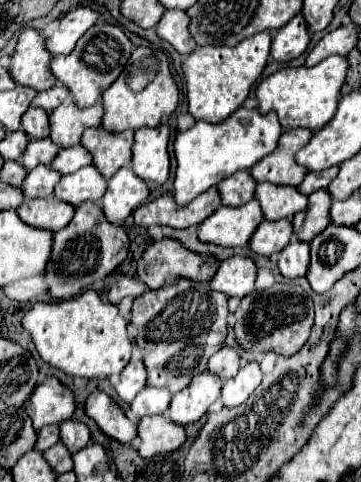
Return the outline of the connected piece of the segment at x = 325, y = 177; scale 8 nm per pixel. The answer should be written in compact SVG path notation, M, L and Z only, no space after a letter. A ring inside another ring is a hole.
M332 166L332 170L320 170L320 174L306 174L306 178L300 184L300 192L312 194L320 188L328 188L328 184L334 180L338 170L340 170L340 166Z

